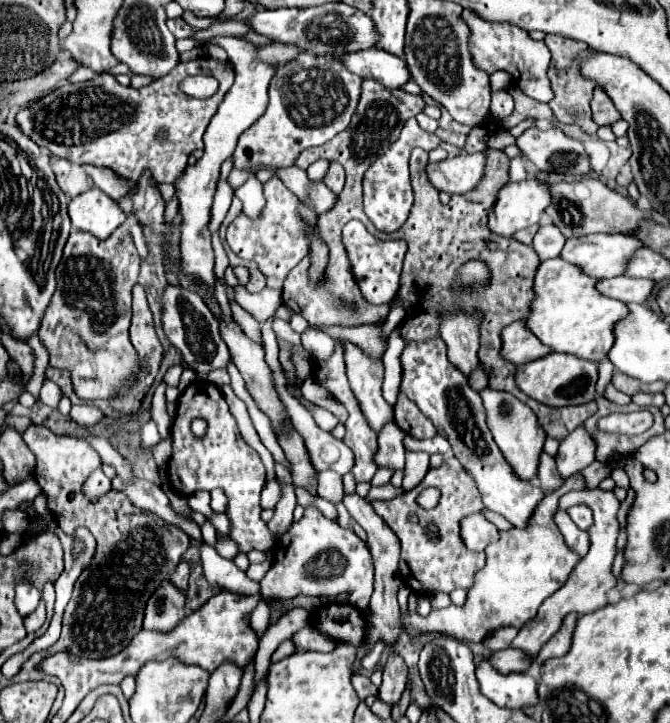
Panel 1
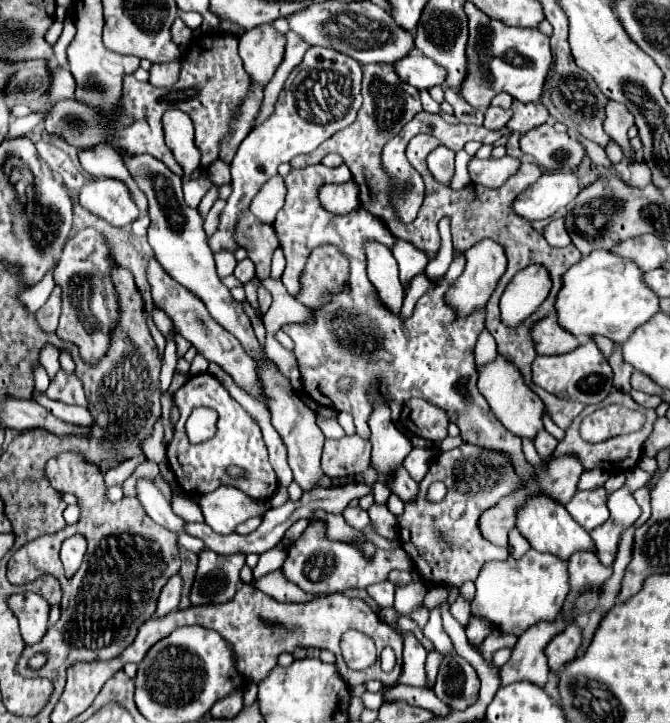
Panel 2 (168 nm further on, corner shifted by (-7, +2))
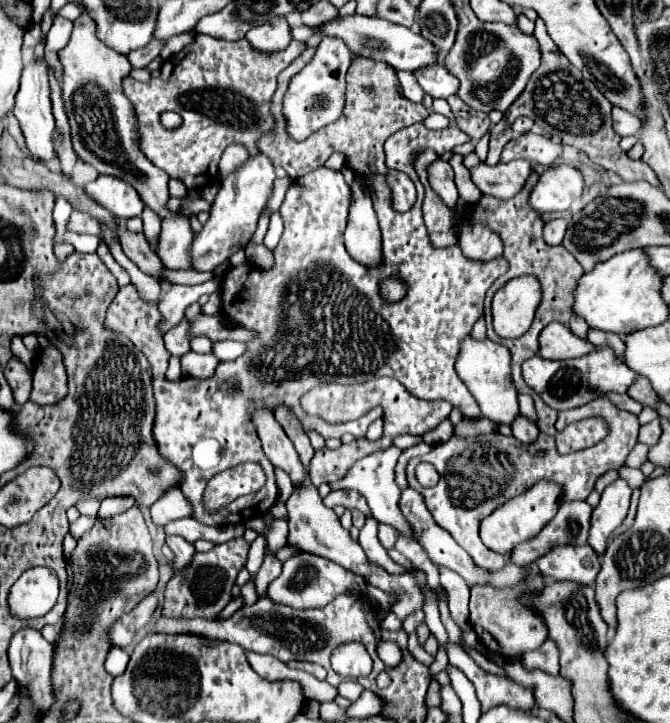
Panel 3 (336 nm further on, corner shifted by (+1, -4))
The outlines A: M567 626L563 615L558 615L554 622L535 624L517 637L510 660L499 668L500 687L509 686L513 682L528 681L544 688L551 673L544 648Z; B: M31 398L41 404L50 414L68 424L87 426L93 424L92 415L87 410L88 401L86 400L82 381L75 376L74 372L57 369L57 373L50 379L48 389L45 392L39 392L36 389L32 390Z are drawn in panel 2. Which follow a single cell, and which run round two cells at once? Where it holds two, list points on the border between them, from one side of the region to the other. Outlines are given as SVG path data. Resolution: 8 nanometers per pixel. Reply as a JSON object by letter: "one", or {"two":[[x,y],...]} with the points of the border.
{"A":"one","B":{"two":[[45,392],[52,399],[66,404],[86,407]]}}

